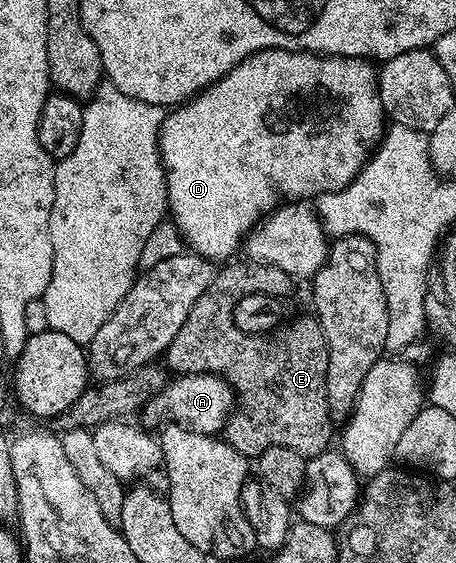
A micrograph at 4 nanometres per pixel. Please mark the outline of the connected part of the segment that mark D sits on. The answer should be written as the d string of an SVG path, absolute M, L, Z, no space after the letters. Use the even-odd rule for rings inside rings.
M266 49L254 53L238 65L234 65L234 69L230 69L230 73L223 75L217 83L212 83L199 95L192 96L188 102L171 108L164 116L164 124L160 126L160 155L164 163L165 183L168 186L168 211L171 222L183 236L183 242L195 254L213 261L231 260L236 255L235 251L241 250L248 232L261 222L262 217L276 210L276 198L280 198L280 201L308 201L326 191L340 191L346 185L350 185L350 181L354 181L354 177L364 168L364 164L384 138L385 130L386 116L375 62L345 55L315 55L312 51L286 49Z

